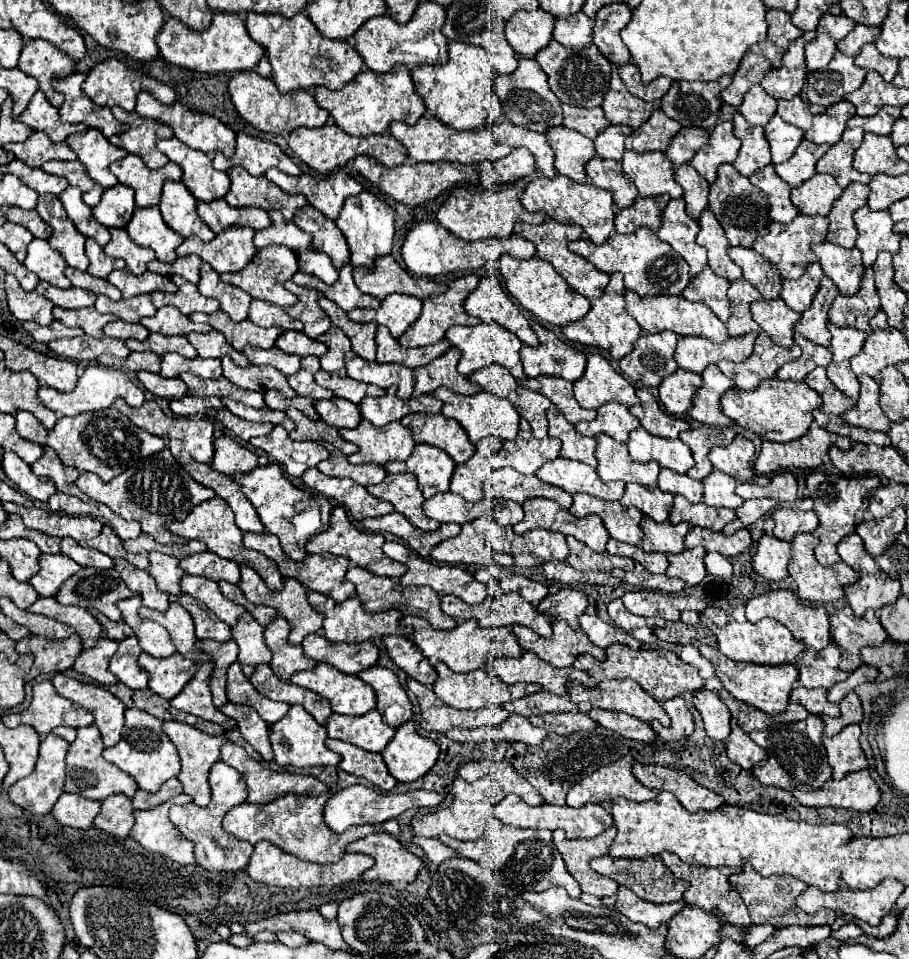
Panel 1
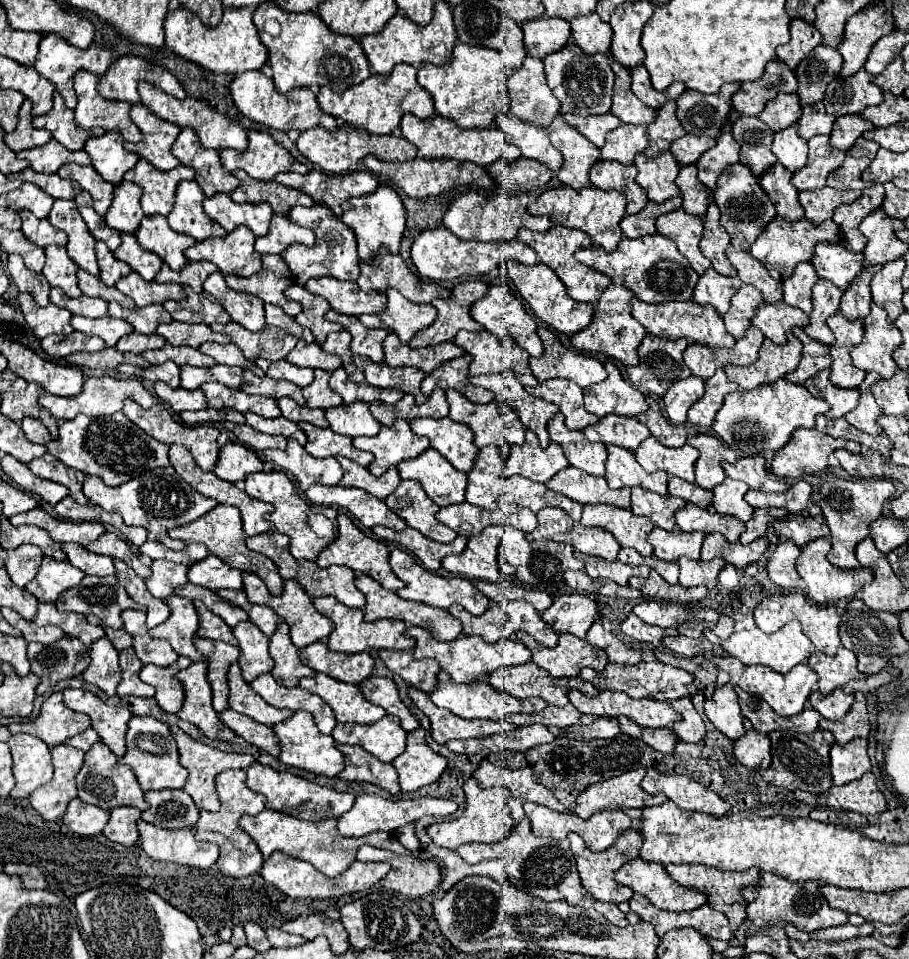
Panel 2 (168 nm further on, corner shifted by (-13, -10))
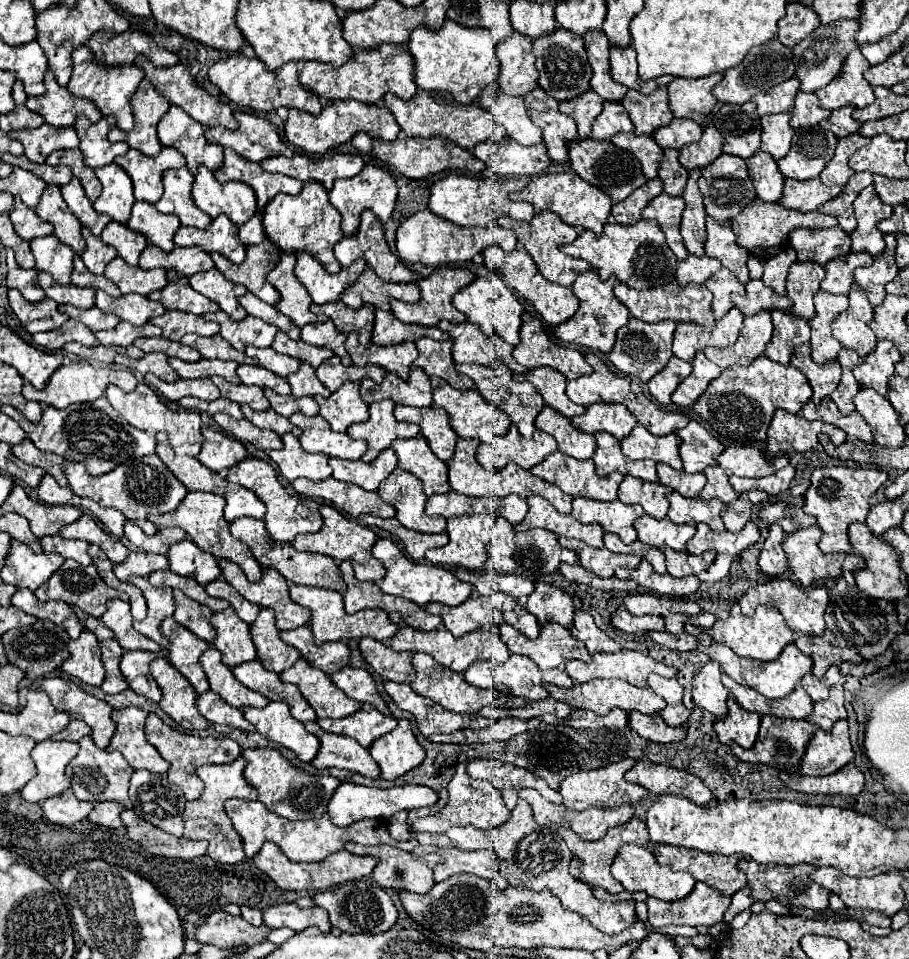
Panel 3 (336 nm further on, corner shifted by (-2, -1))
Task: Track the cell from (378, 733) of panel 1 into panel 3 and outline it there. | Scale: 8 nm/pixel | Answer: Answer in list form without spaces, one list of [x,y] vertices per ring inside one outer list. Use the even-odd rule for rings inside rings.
[[[363,704],[361,710],[355,714],[335,720],[335,718],[319,718],[317,724],[325,732],[343,734],[349,738],[355,738],[363,748],[369,748],[379,736],[391,732],[397,726],[397,718],[385,716],[371,704]]]

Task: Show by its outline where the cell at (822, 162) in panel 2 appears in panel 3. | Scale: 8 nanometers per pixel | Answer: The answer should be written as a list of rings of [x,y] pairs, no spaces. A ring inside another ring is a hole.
[[[819,126],[797,130],[793,136],[791,152],[783,160],[777,160],[777,166],[783,176],[795,180],[817,178],[825,164],[833,158],[837,146],[837,138]]]

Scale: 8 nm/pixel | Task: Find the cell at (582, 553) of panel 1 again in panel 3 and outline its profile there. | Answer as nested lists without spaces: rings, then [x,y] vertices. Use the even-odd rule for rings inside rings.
[[[559,538],[561,546],[575,550],[575,554],[579,556],[579,562],[583,568],[587,568],[589,572],[593,572],[595,576],[601,578],[609,578],[615,574],[615,568],[637,568],[641,558],[639,556],[629,556],[629,554],[613,554],[607,548],[591,548],[585,542],[579,540],[571,540],[571,538]]]

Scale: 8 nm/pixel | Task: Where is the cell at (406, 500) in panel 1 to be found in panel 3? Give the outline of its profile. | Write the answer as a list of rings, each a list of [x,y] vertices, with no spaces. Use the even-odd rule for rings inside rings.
[[[399,468],[393,470],[391,476],[379,484],[377,494],[381,496],[381,500],[385,500],[397,510],[397,520],[411,530],[435,534],[443,532],[447,526],[445,520],[431,518],[423,512],[427,496],[419,480],[409,472],[403,472]]]

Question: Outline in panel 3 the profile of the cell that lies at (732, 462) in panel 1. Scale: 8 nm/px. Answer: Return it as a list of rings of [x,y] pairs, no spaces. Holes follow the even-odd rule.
[[[731,446],[725,448],[717,460],[717,464],[725,470],[729,470],[735,476],[747,476],[747,478],[761,478],[775,474],[781,466],[787,466],[787,458],[777,458],[767,464],[767,458],[761,454],[755,446]]]

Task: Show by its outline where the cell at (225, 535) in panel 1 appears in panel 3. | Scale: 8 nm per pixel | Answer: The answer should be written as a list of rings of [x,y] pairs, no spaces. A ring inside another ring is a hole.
[[[189,492],[187,500],[183,500],[183,504],[175,512],[151,516],[151,522],[159,528],[173,528],[173,526],[183,528],[199,548],[211,552],[215,558],[225,558],[239,564],[251,582],[259,582],[263,576],[263,568],[259,566],[259,562],[255,562],[255,556],[249,552],[249,548],[229,534],[229,522],[223,518],[223,508],[225,508],[225,500],[219,494]]]

